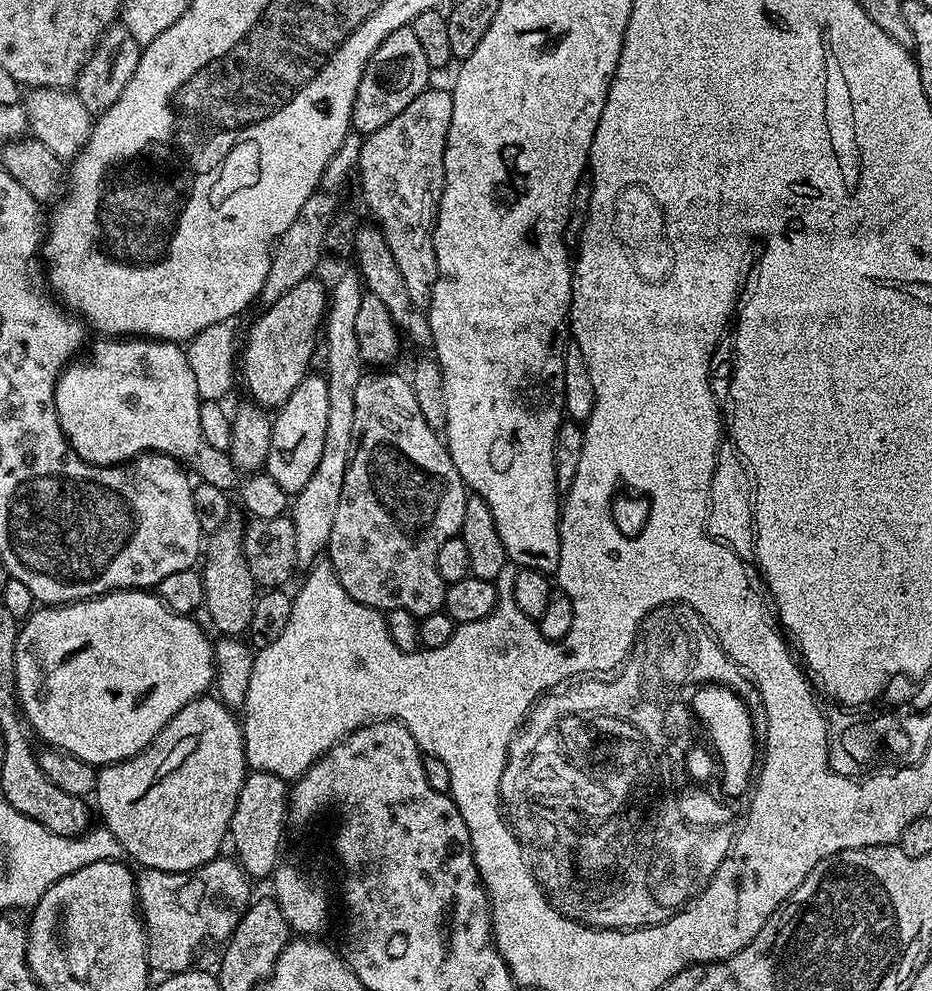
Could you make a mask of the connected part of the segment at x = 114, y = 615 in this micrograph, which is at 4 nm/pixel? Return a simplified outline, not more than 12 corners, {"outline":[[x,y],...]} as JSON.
{"outline":[[155,591],[37,607],[16,698],[45,745],[137,756],[216,679]]}

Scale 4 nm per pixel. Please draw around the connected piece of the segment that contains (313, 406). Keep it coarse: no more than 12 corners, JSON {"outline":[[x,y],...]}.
{"outline":[[309,374],[272,422],[266,474],[290,494],[318,470],[327,379]]}

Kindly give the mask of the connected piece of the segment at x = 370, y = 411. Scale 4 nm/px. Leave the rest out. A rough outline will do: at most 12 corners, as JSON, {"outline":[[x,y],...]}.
{"outline":[[361,375],[327,563],[387,614],[444,607],[469,491],[407,375]]}

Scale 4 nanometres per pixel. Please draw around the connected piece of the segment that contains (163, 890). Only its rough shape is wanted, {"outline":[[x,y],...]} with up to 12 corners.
{"outline":[[239,860],[143,869],[153,973],[187,972],[254,899]]}

